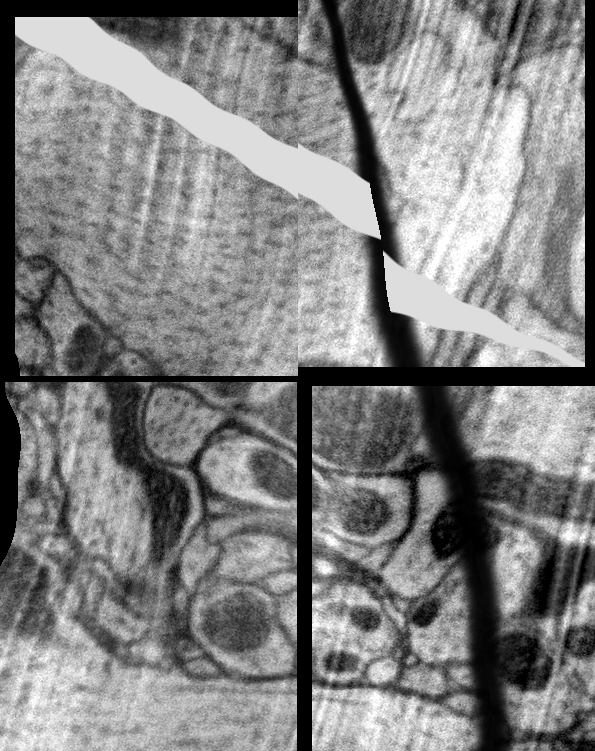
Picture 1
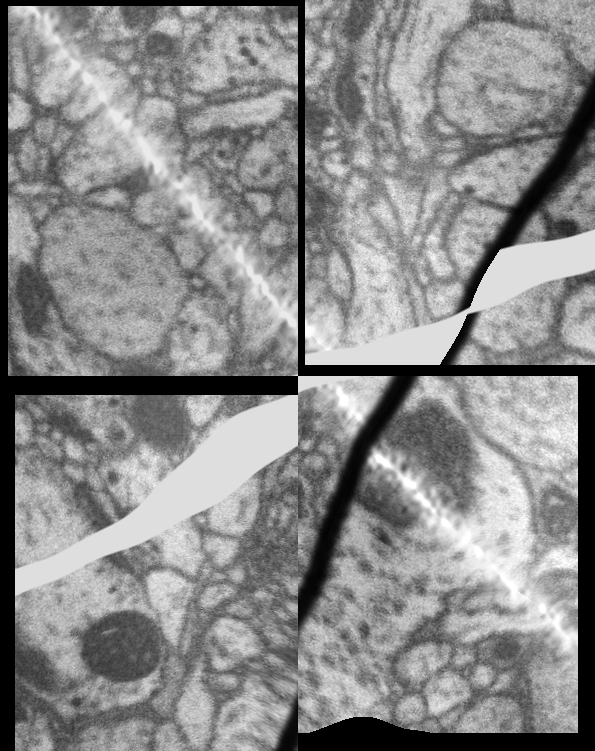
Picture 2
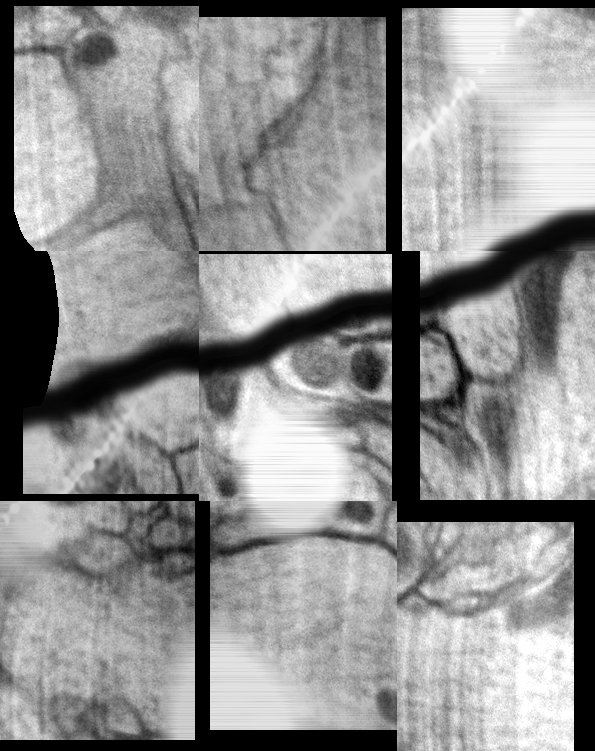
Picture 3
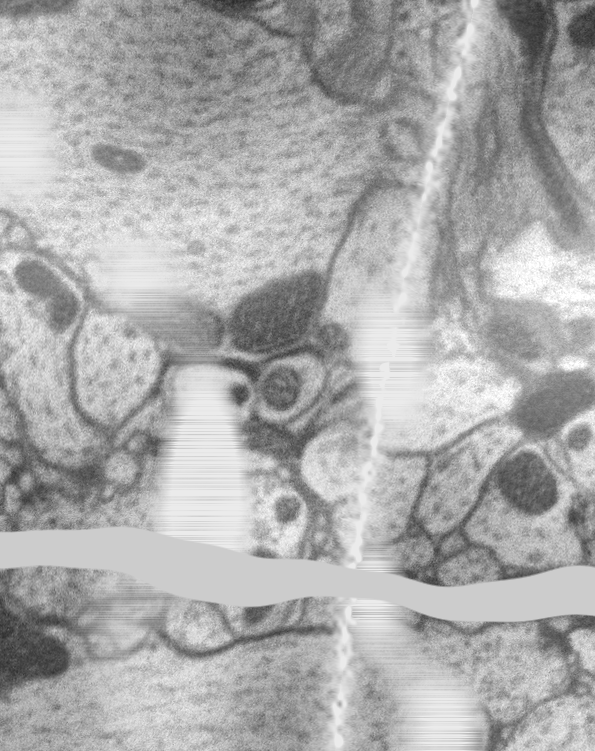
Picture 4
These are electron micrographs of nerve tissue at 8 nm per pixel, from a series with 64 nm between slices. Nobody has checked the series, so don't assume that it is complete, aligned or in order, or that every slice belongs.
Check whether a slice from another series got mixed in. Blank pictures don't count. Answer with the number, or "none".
2

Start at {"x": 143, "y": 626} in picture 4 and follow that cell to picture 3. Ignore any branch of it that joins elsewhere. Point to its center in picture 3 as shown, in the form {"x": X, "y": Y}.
{"x": 482, "y": 578}

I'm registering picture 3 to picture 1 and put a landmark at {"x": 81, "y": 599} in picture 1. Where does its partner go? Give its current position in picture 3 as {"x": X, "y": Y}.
{"x": 536, "y": 560}

